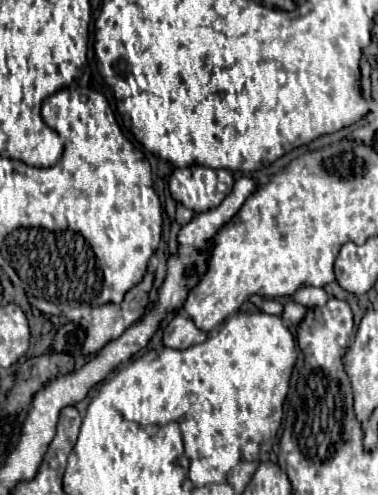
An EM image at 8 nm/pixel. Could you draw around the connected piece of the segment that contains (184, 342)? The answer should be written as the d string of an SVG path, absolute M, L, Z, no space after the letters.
M177 313L163 331L163 345L171 349L187 349L191 345L205 341L205 337L207 333L199 331L189 317Z

